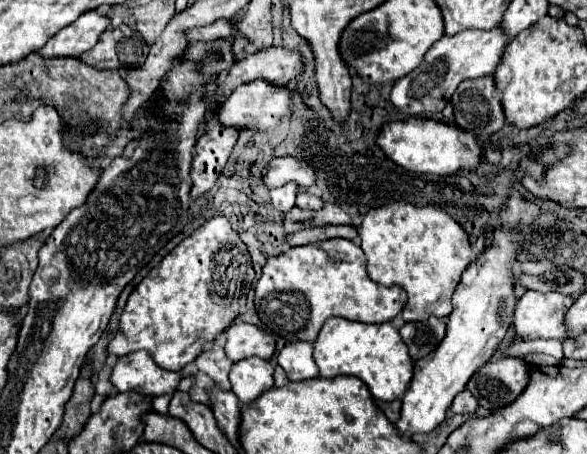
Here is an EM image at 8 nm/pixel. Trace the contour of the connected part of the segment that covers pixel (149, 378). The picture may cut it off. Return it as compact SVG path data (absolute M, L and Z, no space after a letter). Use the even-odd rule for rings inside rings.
M143 350L119 358L111 374L111 382L119 392L139 390L141 394L151 396L173 394L181 378L183 378L181 372L167 372L159 368L151 360L151 356Z

